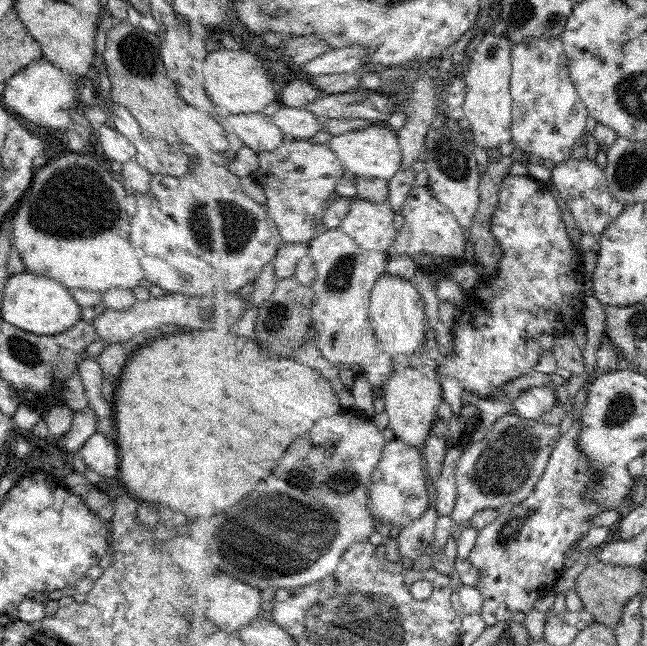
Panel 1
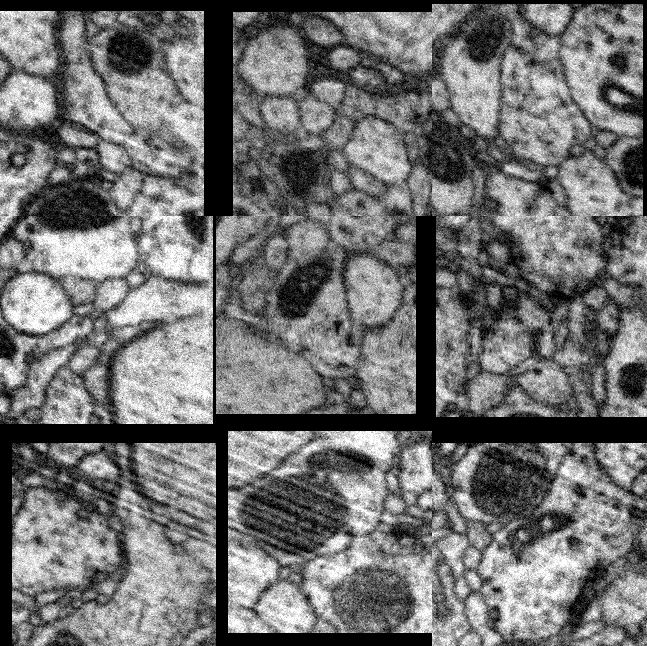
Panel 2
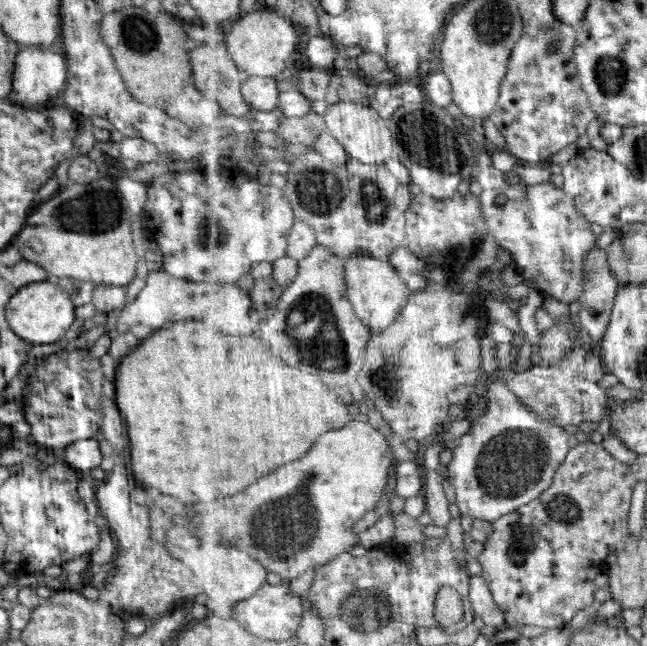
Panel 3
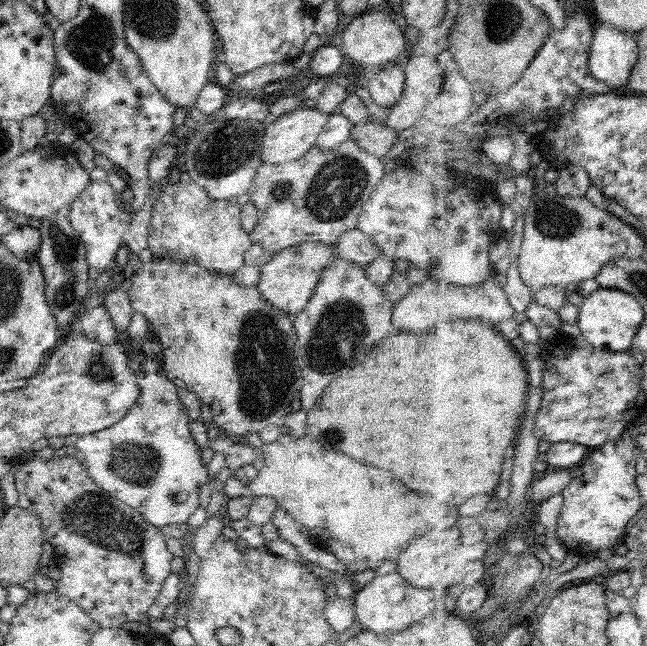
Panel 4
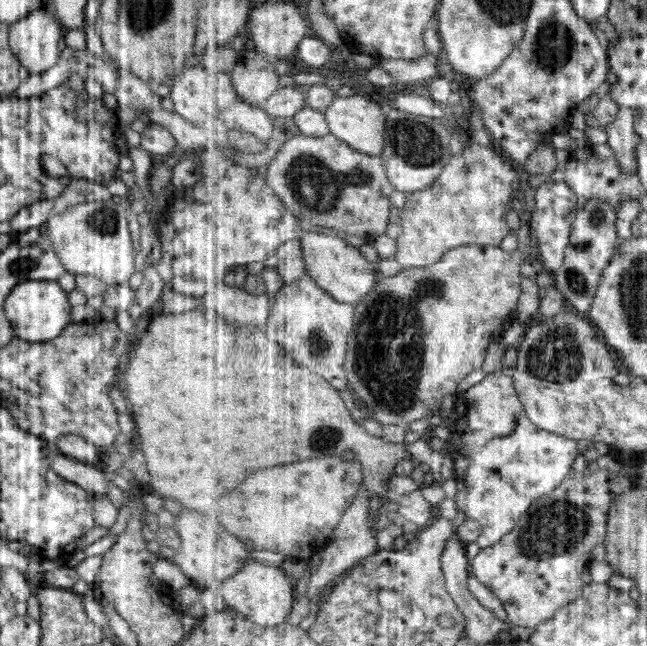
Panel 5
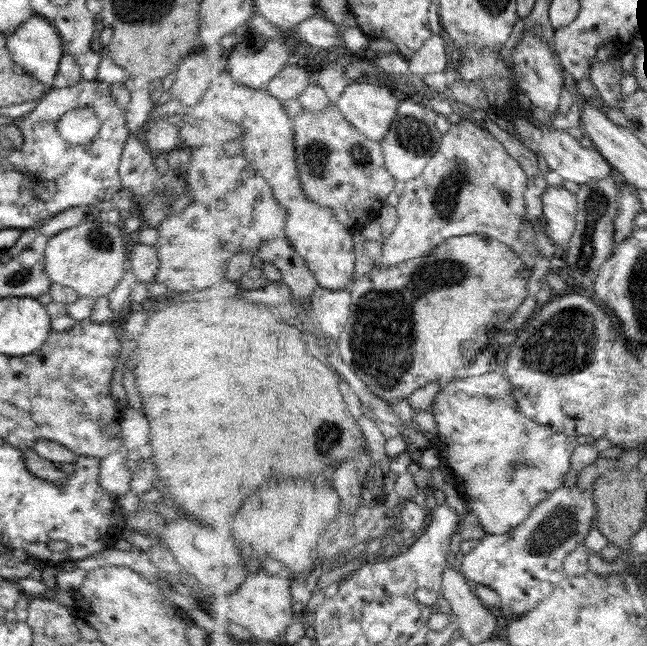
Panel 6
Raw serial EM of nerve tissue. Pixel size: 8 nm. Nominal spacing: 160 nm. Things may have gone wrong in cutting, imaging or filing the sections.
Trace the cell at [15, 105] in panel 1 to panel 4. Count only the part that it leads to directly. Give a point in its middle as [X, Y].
[613, 55]

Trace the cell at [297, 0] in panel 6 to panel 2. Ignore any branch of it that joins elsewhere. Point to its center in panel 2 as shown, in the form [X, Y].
[277, 63]

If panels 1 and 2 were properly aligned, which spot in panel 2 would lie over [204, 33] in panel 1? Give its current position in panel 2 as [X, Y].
[237, 25]

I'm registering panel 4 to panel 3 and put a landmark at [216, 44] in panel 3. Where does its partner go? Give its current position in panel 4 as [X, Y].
[424, 44]

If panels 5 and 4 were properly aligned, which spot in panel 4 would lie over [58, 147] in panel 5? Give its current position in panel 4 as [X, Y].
[592, 148]

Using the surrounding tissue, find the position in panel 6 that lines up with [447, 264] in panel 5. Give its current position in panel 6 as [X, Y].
[441, 257]

